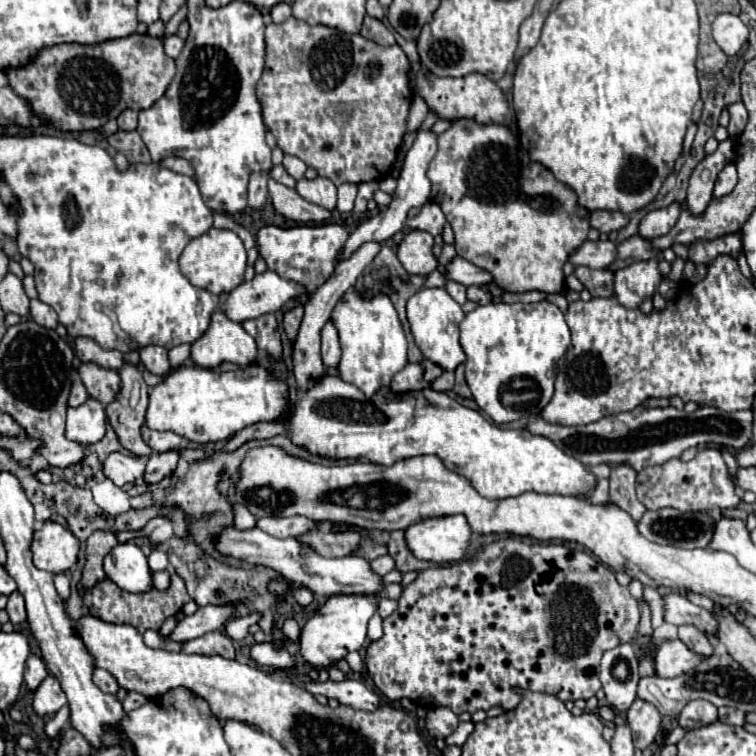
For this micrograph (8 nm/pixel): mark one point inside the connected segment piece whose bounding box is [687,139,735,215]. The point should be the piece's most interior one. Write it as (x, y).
(700, 192)

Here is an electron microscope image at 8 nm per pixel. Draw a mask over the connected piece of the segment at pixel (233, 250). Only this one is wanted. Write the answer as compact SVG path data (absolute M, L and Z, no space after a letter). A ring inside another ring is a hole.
M211 227L207 233L191 239L179 257L181 273L195 287L207 289L215 295L229 293L231 289L235 289L245 277L245 267L247 267L247 251L243 247L243 241L235 231L229 231L229 229Z

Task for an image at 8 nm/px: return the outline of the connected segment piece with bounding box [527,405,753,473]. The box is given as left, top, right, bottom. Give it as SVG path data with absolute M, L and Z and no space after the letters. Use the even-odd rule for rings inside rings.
M671 405L665 409L637 407L633 411L609 415L595 423L579 427L555 425L536 417L529 420L527 429L533 435L551 439L555 445L559 445L559 449L571 453L571 457L579 457L579 461L583 461L585 465L631 465L639 473L645 467L663 465L665 461L679 457L685 449L705 445L709 441L735 451L747 447L753 433L753 413L749 409L727 413L715 407L699 407L695 413L685 413Z

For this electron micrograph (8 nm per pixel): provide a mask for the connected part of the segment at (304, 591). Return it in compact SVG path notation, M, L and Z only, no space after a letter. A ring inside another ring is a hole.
M299 586L293 597L302 608L305 608L313 601L313 592L307 587Z

